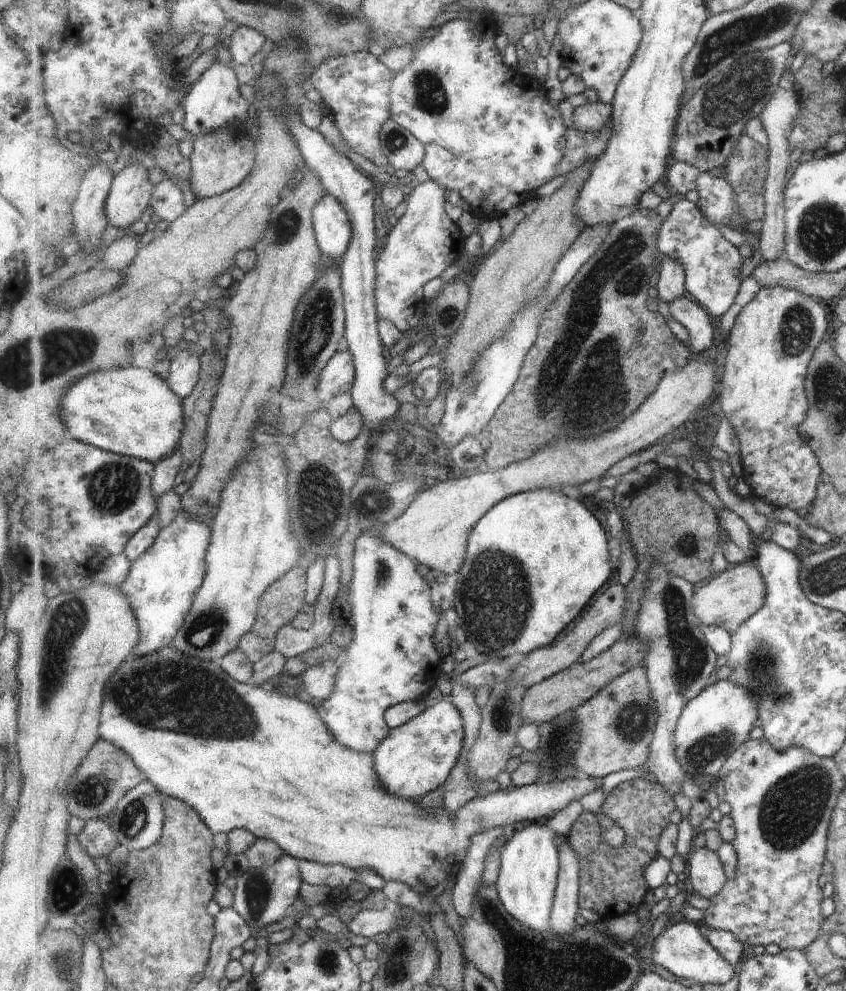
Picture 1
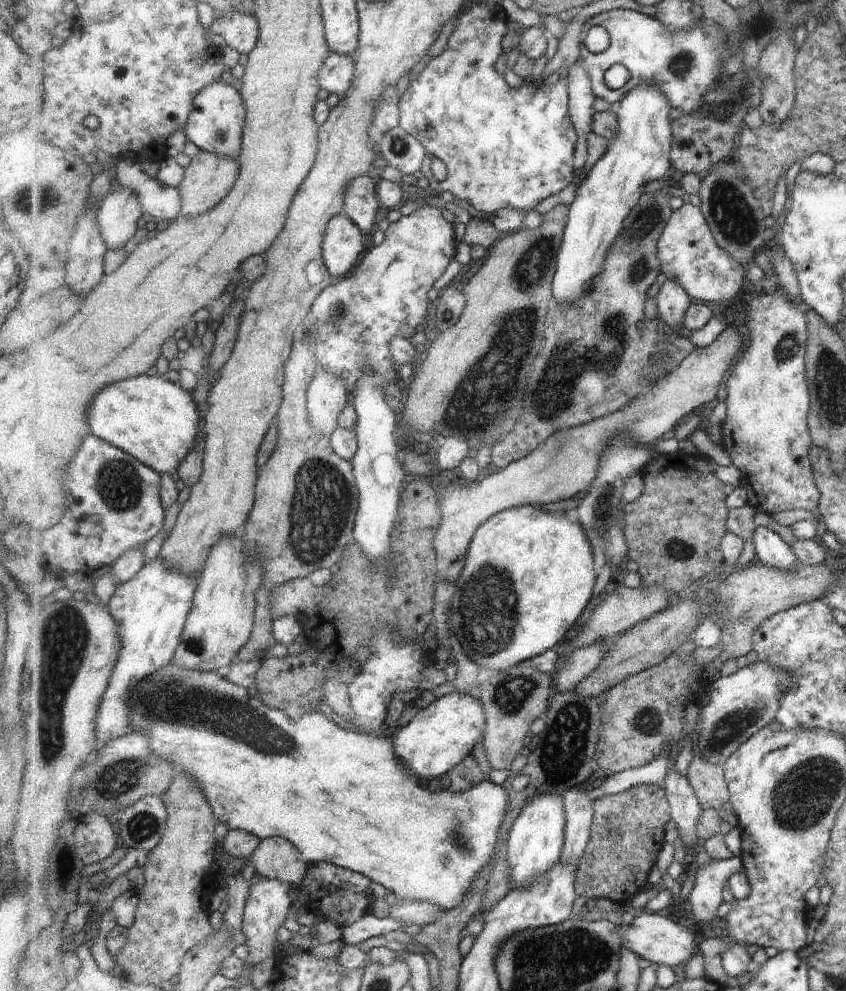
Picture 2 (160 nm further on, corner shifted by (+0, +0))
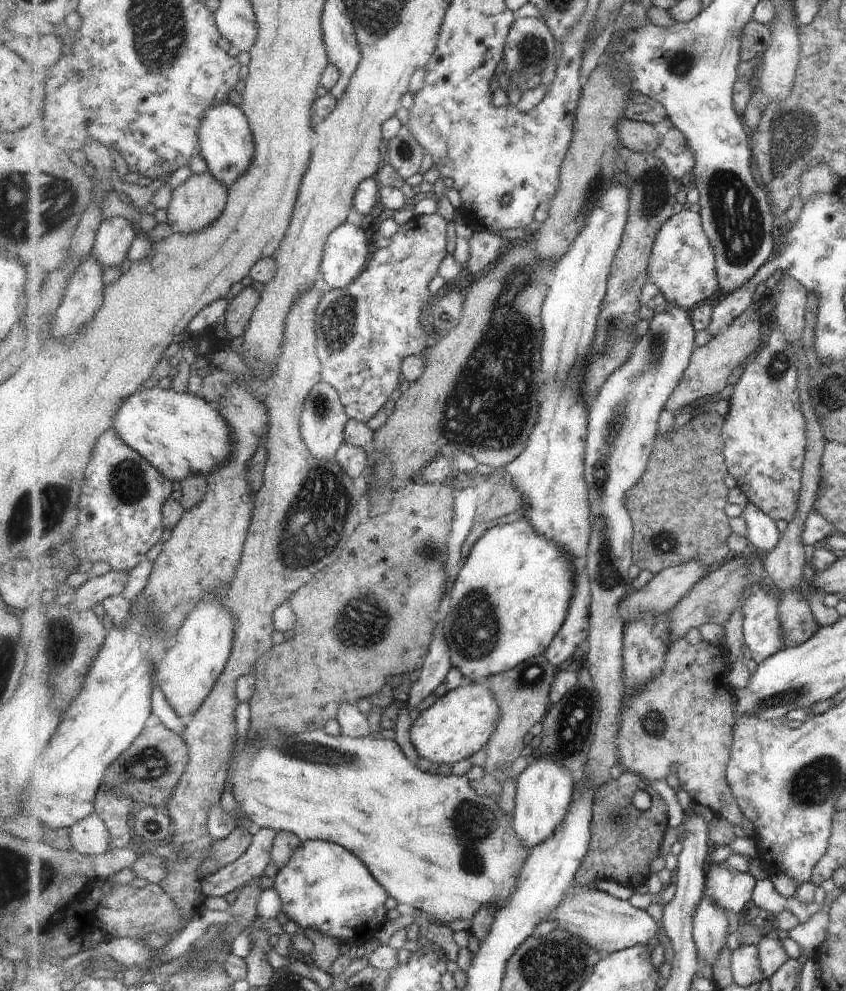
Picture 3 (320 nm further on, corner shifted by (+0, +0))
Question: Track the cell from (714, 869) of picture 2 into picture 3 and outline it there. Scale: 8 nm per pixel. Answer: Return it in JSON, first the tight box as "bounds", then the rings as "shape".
{"bounds":[693,896,729,966],"shape":[[[704,896],[694,918],[693,931],[701,962],[711,966],[717,964],[719,952],[727,944],[729,924],[721,906]]]}

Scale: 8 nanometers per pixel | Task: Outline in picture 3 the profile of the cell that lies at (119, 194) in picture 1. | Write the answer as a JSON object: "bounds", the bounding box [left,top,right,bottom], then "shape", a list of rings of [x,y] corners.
{"bounds":[93,217,137,268],"shape":[[[124,217],[105,219],[99,227],[93,249],[94,257],[103,268],[121,267],[136,239],[137,231]]]}

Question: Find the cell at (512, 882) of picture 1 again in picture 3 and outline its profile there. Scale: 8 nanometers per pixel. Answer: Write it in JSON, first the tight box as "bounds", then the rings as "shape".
{"bounds":[512,755,576,848],"shape":[[[549,755],[533,757],[517,778],[516,809],[512,816],[514,827],[530,848],[543,842],[561,826],[576,792],[571,772]]]}

